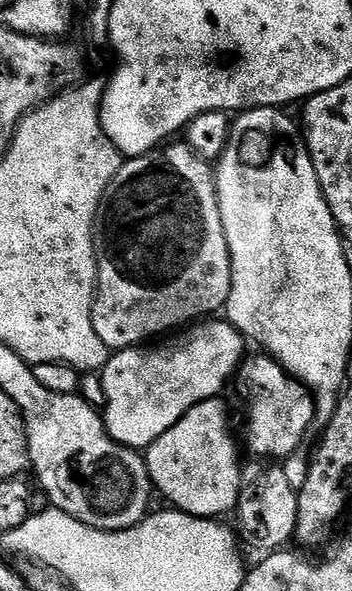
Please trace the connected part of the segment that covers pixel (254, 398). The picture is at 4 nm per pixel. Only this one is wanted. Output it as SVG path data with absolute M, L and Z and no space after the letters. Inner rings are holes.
M259 353L259 356L256 359L248 358L245 363L245 371L247 367L247 447L252 451L252 456L258 457L263 461L282 461L287 459L292 455L298 447L304 446L305 440L303 439L307 435L307 430L312 430L313 424L315 422L315 404L317 402L312 390L310 387L307 387L306 384L300 383L299 380L295 379L294 376L290 375L281 364L279 364L275 358L266 354Z

